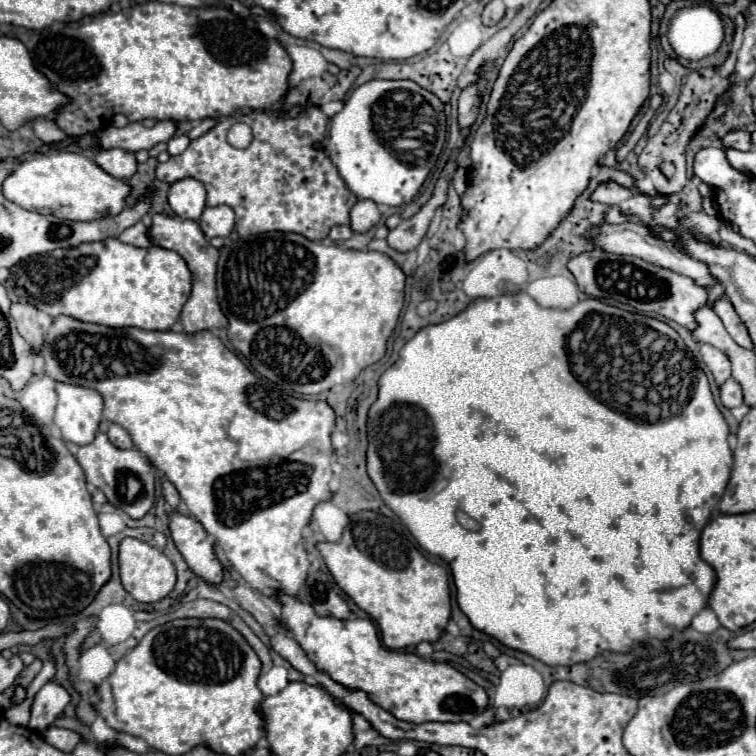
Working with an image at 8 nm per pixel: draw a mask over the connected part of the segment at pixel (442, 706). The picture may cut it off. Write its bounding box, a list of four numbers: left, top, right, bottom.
[275,592,487,722]

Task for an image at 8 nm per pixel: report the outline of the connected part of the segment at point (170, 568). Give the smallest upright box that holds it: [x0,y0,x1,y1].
[119,538,177,602]

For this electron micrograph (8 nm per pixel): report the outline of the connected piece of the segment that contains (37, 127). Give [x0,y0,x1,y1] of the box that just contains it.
[31,118,67,142]

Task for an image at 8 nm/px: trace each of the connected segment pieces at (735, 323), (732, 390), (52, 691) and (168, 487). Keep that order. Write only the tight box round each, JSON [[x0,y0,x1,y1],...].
[[713,298,753,350],[721,378,743,408],[29,682,71,732],[163,480,181,508]]

